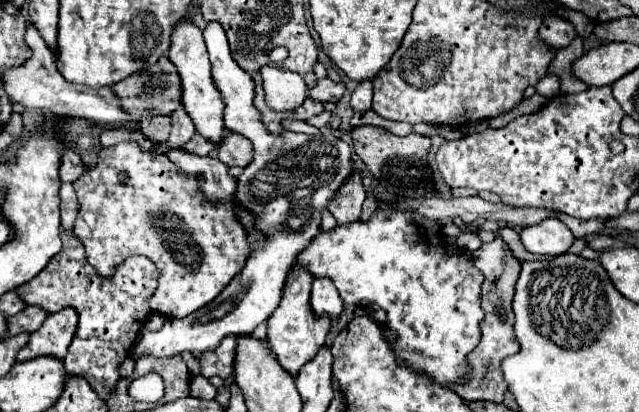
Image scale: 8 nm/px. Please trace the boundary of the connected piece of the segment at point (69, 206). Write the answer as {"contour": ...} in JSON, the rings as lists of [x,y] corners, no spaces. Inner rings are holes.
{"contour":[[[62,184],[62,188],[60,188],[60,198],[62,198],[62,204],[60,204],[62,228],[64,228],[64,230],[72,230],[72,228],[74,228],[76,214],[78,214],[78,200],[76,200],[76,194],[74,194],[72,184]]]}

